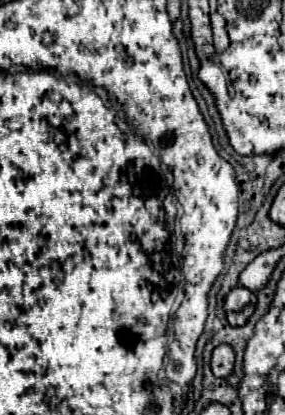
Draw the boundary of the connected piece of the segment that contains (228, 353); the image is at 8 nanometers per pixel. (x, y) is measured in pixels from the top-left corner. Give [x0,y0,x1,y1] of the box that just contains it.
[211,345,235,377]

